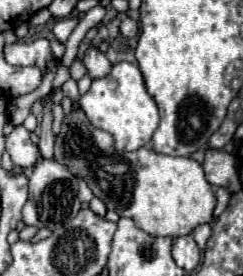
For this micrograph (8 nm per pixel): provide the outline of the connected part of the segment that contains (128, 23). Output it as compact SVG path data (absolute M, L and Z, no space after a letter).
M127 17L127 19L121 21L119 31L121 31L123 37L129 37L129 39L131 39L131 37L135 37L135 35L139 33L139 25L137 25L137 21L133 21L131 17Z

